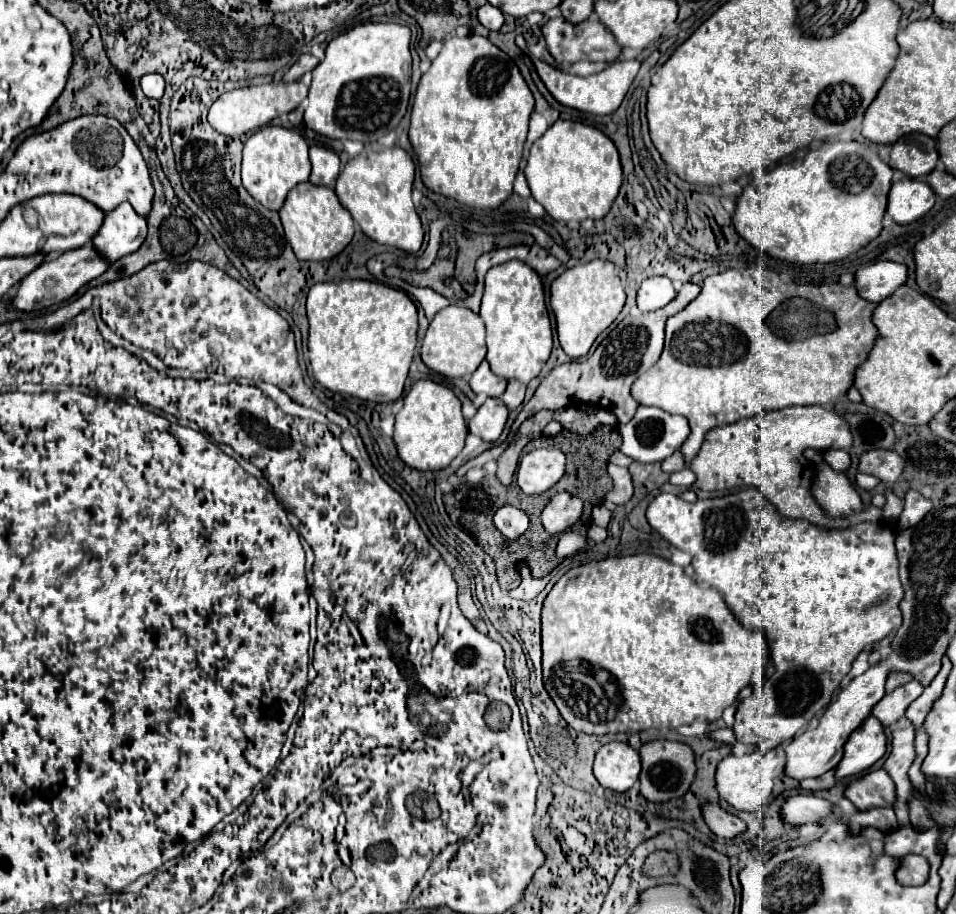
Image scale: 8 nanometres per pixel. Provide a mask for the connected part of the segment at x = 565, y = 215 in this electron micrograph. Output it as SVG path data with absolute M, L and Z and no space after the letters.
M555 121L545 131L545 135L533 143L525 167L525 177L535 201L539 201L553 219L557 221L595 219L597 221L609 213L609 207L613 205L613 199L621 189L623 167L615 143L601 129L579 121Z

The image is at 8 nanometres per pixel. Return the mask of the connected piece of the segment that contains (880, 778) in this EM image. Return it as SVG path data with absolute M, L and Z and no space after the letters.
M881 768L873 773L867 773L859 779L853 779L845 787L845 797L859 811L867 811L867 809L873 809L879 805L894 808L896 801L895 783L888 773Z

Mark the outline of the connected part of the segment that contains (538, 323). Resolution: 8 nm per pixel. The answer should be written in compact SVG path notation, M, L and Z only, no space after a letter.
M517 259L491 267L485 277L485 295L479 315L487 329L487 361L491 371L521 383L529 383L537 377L553 347L551 319L545 305L543 281L537 271Z

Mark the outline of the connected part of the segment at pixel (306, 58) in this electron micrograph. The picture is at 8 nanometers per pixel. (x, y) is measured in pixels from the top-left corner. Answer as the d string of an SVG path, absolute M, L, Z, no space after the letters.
M301 55L301 57L289 67L289 71L283 75L283 81L295 81L295 79L301 79L301 75L307 73L307 71L311 71L317 63L319 63L317 57L313 57L313 55Z

